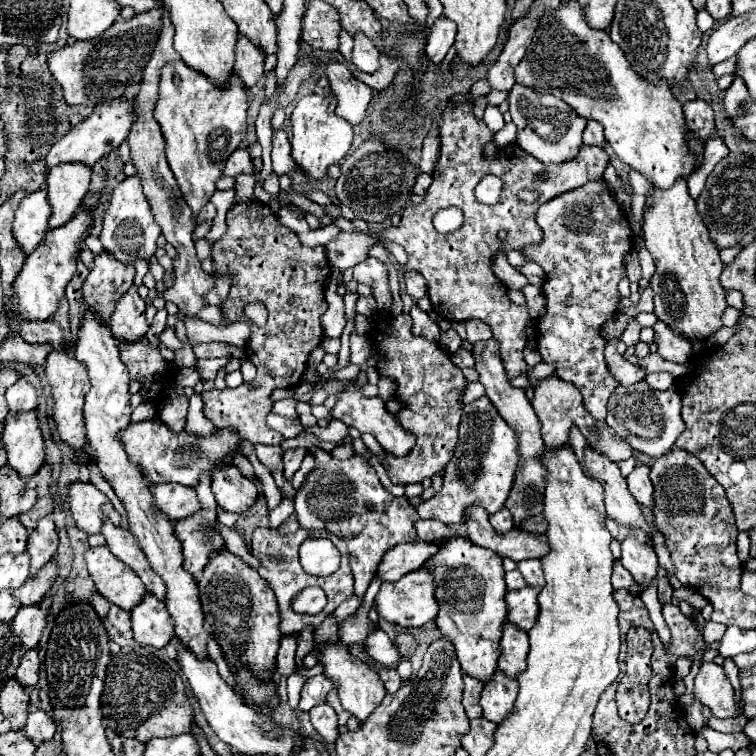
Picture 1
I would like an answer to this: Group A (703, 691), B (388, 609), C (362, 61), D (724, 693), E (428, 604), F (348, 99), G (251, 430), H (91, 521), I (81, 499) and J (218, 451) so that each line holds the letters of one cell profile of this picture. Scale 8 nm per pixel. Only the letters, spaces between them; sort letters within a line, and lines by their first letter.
A D
B E
C
F
G
H I
J

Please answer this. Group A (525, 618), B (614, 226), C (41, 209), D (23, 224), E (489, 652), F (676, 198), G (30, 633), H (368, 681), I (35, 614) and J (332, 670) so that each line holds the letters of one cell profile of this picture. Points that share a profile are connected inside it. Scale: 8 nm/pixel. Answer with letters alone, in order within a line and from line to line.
A
B
C D
E
F
G I
H J

